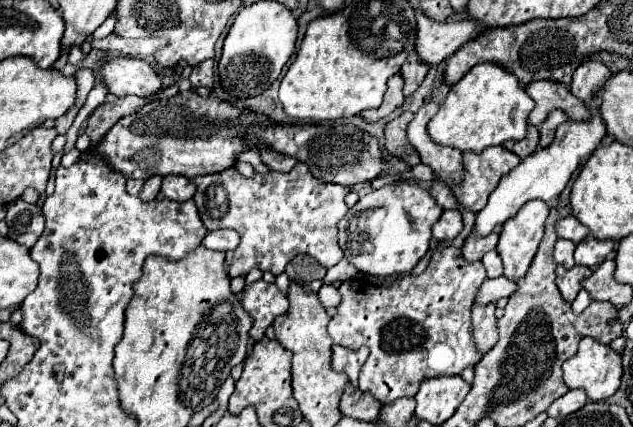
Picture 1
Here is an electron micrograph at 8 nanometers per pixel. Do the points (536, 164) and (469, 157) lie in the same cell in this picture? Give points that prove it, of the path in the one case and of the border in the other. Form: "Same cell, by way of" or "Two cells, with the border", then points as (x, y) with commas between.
Two cells, with the border (476, 213), (486, 206), (489, 197), (498, 187), (500, 180), (509, 171), (516, 168), (521, 159)

